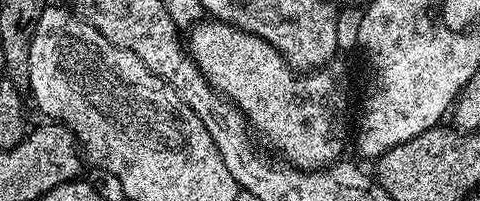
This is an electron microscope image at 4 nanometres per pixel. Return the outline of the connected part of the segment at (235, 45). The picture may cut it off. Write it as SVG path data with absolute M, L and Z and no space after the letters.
M202 19L190 28L187 48L210 85L222 97L228 97L240 109L256 136L260 140L262 137L271 148L278 149L282 154L277 153L290 165L303 170L327 169L346 156L345 140L351 137L349 116L353 113L353 92L357 85L353 82L352 71L340 59L334 59L312 71L298 71L266 39L251 35L238 25L216 19Z

